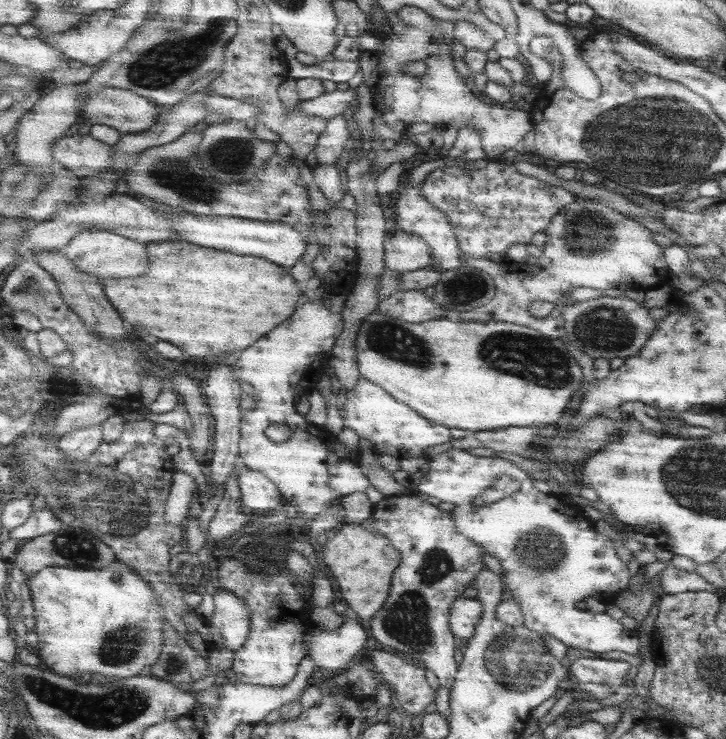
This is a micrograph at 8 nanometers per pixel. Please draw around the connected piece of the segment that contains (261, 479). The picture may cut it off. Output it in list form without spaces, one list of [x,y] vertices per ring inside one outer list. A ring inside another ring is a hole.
[[[245,470],[239,476],[239,484],[241,484],[241,502],[247,508],[265,512],[265,510],[279,510],[285,504],[285,496],[279,490],[279,484],[275,484],[275,480],[271,480],[267,474],[263,472],[253,472],[253,470]]]

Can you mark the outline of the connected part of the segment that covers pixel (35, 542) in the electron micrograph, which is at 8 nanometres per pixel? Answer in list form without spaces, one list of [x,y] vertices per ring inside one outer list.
[[[65,526],[63,530],[47,534],[47,536],[33,538],[21,548],[21,552],[13,556],[13,566],[21,568],[29,578],[33,578],[37,572],[43,572],[45,568],[95,570],[95,568],[105,568],[113,562],[117,562],[117,556],[115,556],[115,550],[111,550],[111,546],[103,544],[95,534],[79,530],[79,528],[71,528],[71,526]]]

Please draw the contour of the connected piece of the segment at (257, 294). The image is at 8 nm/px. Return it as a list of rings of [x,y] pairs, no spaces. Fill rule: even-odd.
[[[165,240],[145,246],[151,256],[151,270],[139,278],[105,278],[107,298],[129,324],[179,346],[189,356],[205,358],[219,356],[223,352],[241,352],[253,346],[261,336],[273,332],[273,328],[283,324],[289,316],[295,316],[293,312],[301,302],[305,302],[305,294],[289,276],[289,270],[271,260],[203,248],[181,240]]]

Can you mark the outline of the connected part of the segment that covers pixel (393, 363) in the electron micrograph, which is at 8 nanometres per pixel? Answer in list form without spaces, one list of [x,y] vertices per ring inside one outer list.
[[[377,310],[361,322],[357,356],[367,382],[381,386],[441,426],[471,432],[539,424],[553,428],[571,396],[585,382],[581,366],[561,340],[503,322],[481,324],[443,318],[411,324]]]

